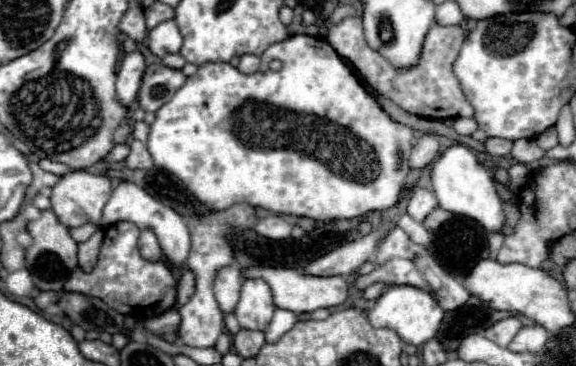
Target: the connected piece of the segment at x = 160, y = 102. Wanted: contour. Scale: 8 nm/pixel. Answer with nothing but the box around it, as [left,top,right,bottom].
[138,62,186,112]

